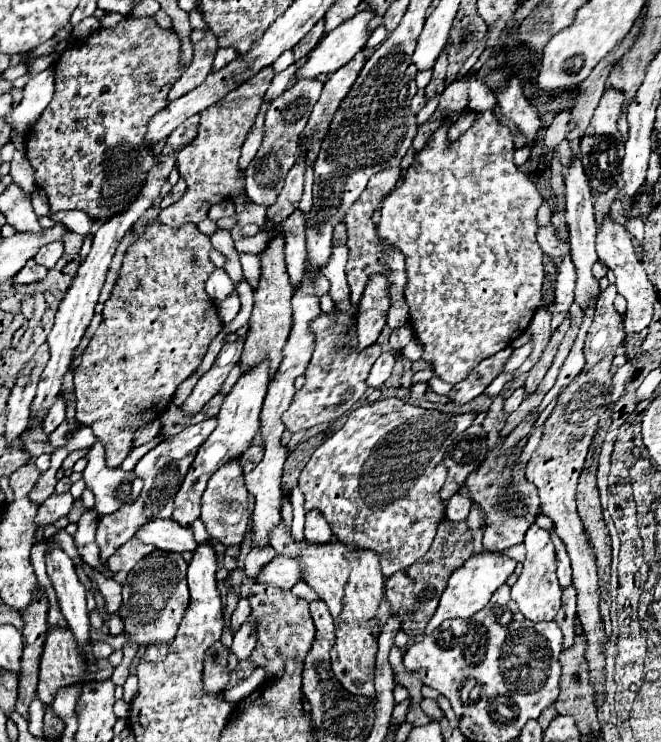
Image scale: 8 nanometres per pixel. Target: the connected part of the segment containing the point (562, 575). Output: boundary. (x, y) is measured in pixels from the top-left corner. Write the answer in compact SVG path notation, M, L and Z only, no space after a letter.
M550 532L552 534L552 542L556 546L556 558L558 558L558 580L560 580L560 586L562 588L568 588L572 584L572 570L570 570L570 558L568 558L568 552L564 550L564 544L560 542L560 536L556 532Z

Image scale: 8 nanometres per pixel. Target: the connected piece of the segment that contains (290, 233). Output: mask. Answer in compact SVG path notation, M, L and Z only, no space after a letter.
M296 210L288 216L288 220L282 226L284 240L286 240L286 266L290 282L296 290L296 286L302 280L304 274L304 258L306 258L306 236L304 236L304 214Z

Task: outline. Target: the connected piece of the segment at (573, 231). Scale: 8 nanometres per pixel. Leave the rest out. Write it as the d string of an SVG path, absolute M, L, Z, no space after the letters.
M574 154L570 166L566 168L566 176L564 176L564 184L566 184L566 222L568 222L568 230L570 230L570 254L572 254L572 262L576 266L578 272L578 282L576 282L576 304L580 304L582 308L586 308L590 302L594 302L598 298L598 282L592 276L592 266L598 260L596 254L596 222L594 222L594 198L592 198L592 190L590 184L586 180L586 174L582 170L582 162L580 158Z

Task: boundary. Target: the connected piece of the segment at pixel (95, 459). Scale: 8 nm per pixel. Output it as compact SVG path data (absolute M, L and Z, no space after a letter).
M96 442L92 446L92 450L88 452L86 458L88 458L88 466L82 472L82 476L86 480L86 486L96 496L96 506L94 508L98 510L98 514L102 514L102 516L104 514L112 514L122 504L130 504L130 502L134 502L138 498L138 494L142 490L142 480L134 472L124 472L122 468L110 468L110 466L106 466L106 462L104 462L104 444L102 442Z

